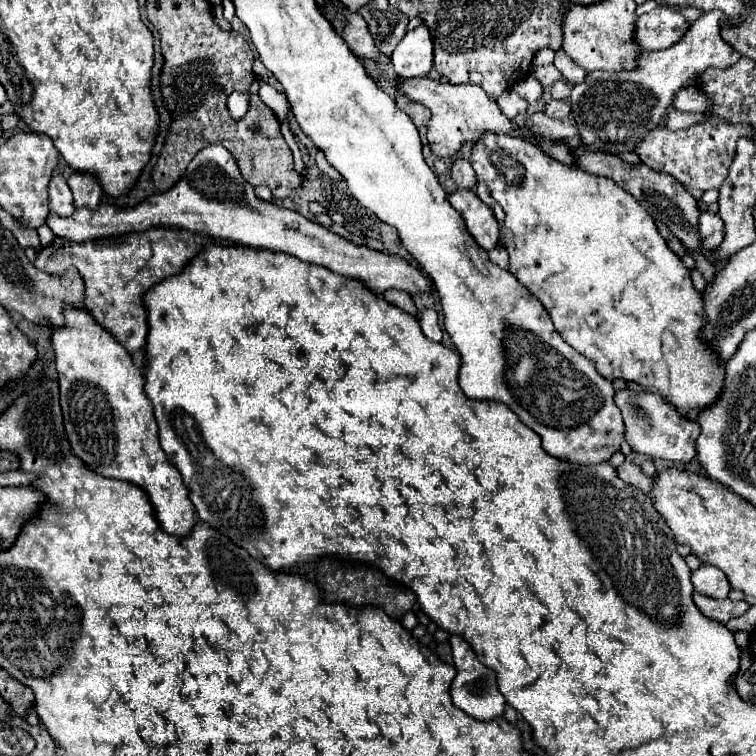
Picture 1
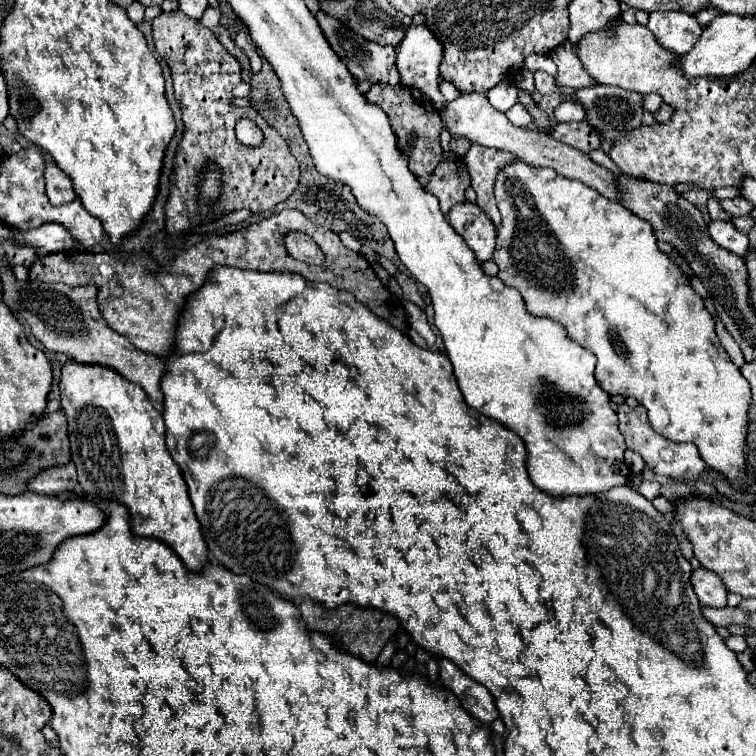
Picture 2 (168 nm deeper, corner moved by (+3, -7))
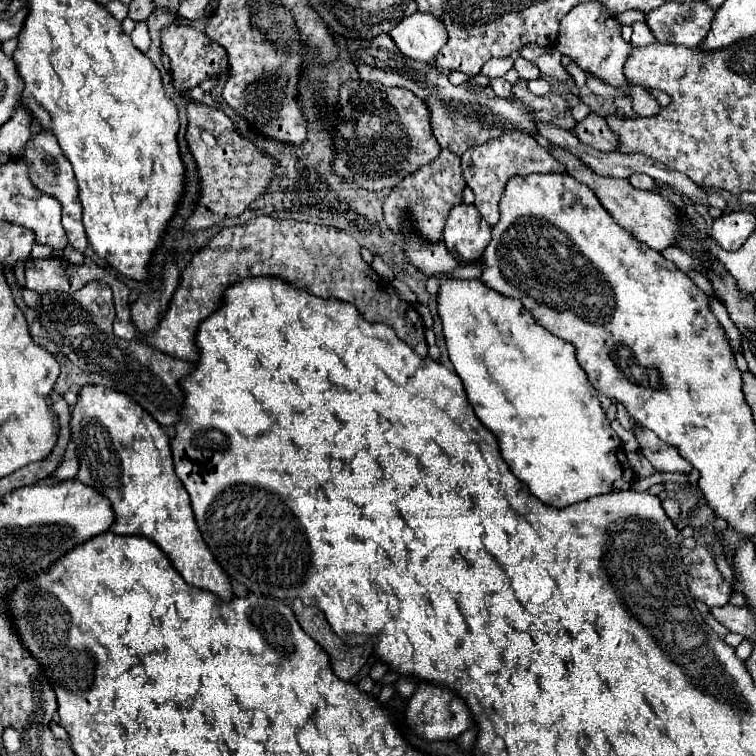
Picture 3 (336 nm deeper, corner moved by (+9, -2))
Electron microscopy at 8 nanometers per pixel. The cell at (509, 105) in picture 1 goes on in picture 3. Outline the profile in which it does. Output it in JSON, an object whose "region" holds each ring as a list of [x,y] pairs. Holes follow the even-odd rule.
{"region":[[[513,129],[501,135],[497,141],[489,141],[477,147],[471,147],[467,153],[461,155],[461,171],[465,183],[475,193],[475,207],[481,217],[493,227],[499,221],[499,201],[503,197],[505,185],[513,175],[529,175],[529,173],[567,173],[559,159],[553,159],[549,149],[539,147],[539,143],[523,135],[519,129]]]}

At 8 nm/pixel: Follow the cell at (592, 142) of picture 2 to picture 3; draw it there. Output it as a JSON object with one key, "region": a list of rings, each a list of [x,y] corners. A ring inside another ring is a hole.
{"region":[[[591,113],[587,119],[575,125],[575,137],[585,145],[591,145],[593,149],[605,151],[605,153],[617,151],[619,147],[619,137],[611,131],[605,117],[595,113]]]}

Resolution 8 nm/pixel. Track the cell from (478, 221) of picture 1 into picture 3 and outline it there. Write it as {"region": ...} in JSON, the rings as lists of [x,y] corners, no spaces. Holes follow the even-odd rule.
{"region":[[[455,205],[447,217],[445,247],[461,263],[477,263],[491,241],[491,227],[473,205]]]}

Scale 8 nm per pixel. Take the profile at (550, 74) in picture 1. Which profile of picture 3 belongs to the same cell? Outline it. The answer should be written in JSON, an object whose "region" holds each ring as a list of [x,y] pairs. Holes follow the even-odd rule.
{"region":[[[515,59],[515,63],[513,63],[513,67],[517,69],[517,73],[519,73],[519,77],[521,79],[525,79],[525,81],[529,81],[529,79],[537,79],[541,73],[539,73],[539,67],[533,63],[533,61],[527,61],[527,59]]]}

